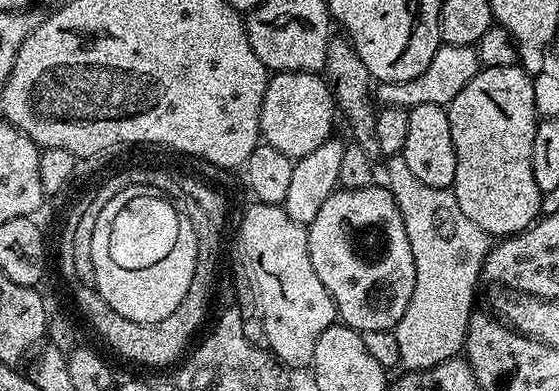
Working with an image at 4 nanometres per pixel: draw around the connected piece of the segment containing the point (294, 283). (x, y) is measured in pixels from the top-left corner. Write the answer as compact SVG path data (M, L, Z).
M256 201L248 205L250 214L243 227L243 241L250 254L267 305L267 330L271 345L266 348L284 367L310 367L313 348L325 328L336 325L335 302L325 284L313 272L309 260L307 227L289 220L282 205Z

